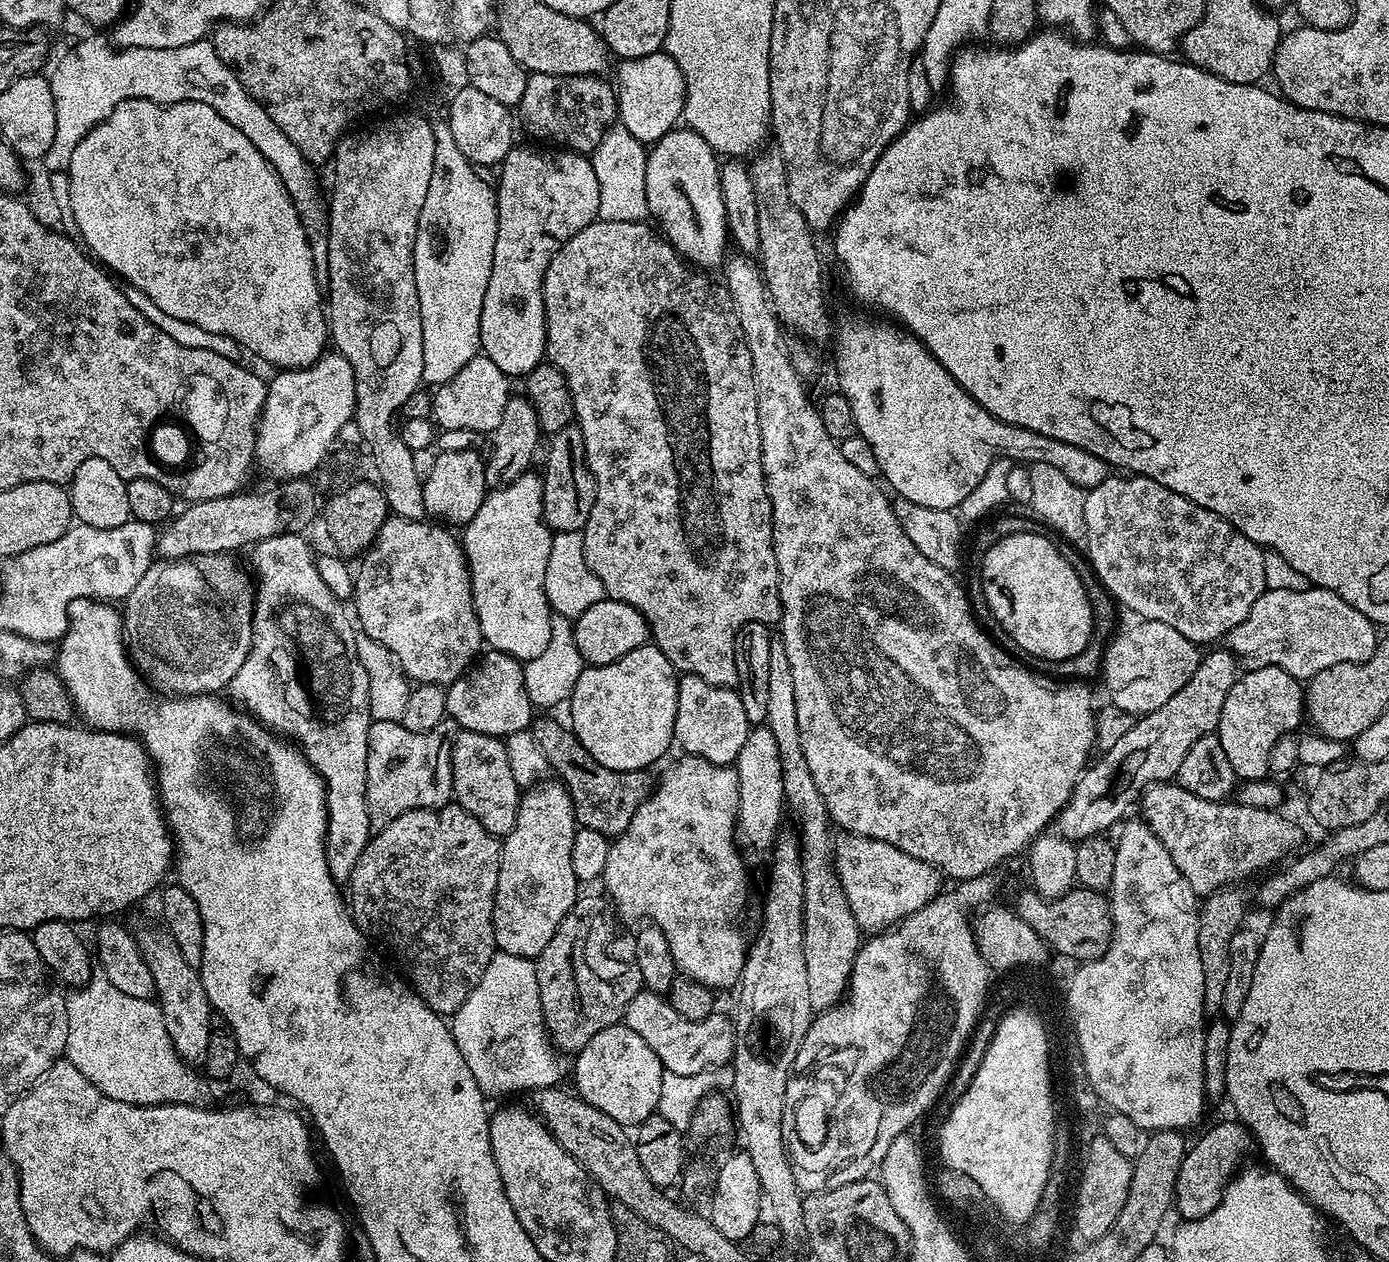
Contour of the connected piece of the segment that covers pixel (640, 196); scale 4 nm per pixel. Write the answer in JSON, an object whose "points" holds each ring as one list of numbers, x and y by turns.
{"points":[[613,126,590,153,594,175,598,177,599,219,610,222,644,222,649,219,646,200,646,164,648,152,638,138,624,127]]}

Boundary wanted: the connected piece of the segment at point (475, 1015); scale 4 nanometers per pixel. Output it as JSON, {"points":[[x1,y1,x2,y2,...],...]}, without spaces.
{"points":[[497,951,478,986,470,990,470,998,450,1018,450,1027,454,1042,485,1097,555,1088,567,1072,569,1075,569,1061,567,1064,560,1060,564,1058,548,1039,532,960]]}

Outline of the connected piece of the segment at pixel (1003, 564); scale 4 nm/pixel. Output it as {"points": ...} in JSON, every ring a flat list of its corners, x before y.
{"points":[[1040,530,1010,534,987,549,978,560,982,594,985,595,991,614,1001,624,1001,630,1017,643,1021,653,1032,656,1033,661,1068,659,1080,654,1092,638,1092,610,1082,580,1060,555,1057,541,1052,538,1047,540,1043,534]]}

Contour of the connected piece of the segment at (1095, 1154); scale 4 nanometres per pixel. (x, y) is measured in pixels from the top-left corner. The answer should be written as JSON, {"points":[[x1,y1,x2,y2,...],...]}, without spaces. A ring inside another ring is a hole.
{"points":[[1099,1134,1086,1144,1088,1153,1084,1156,1084,1169,1079,1169,1080,1189,1076,1192,1076,1228,1084,1235,1085,1241,1096,1241,1106,1234,1115,1224,1115,1219,1122,1212,1122,1206,1126,1203,1132,1176,1133,1161,1126,1158,1104,1135]]}

